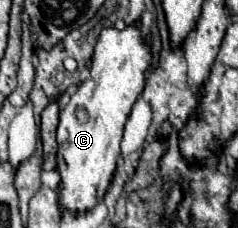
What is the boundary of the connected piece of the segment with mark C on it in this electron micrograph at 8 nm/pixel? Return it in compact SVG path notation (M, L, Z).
M126 25L122 31L104 27L100 31L92 67L86 81L70 95L70 103L60 113L58 125L58 171L62 177L60 205L64 211L88 211L102 201L104 191L110 187L110 177L120 157L120 141L124 123L144 89L144 73L152 67L150 41L142 35L140 27Z

